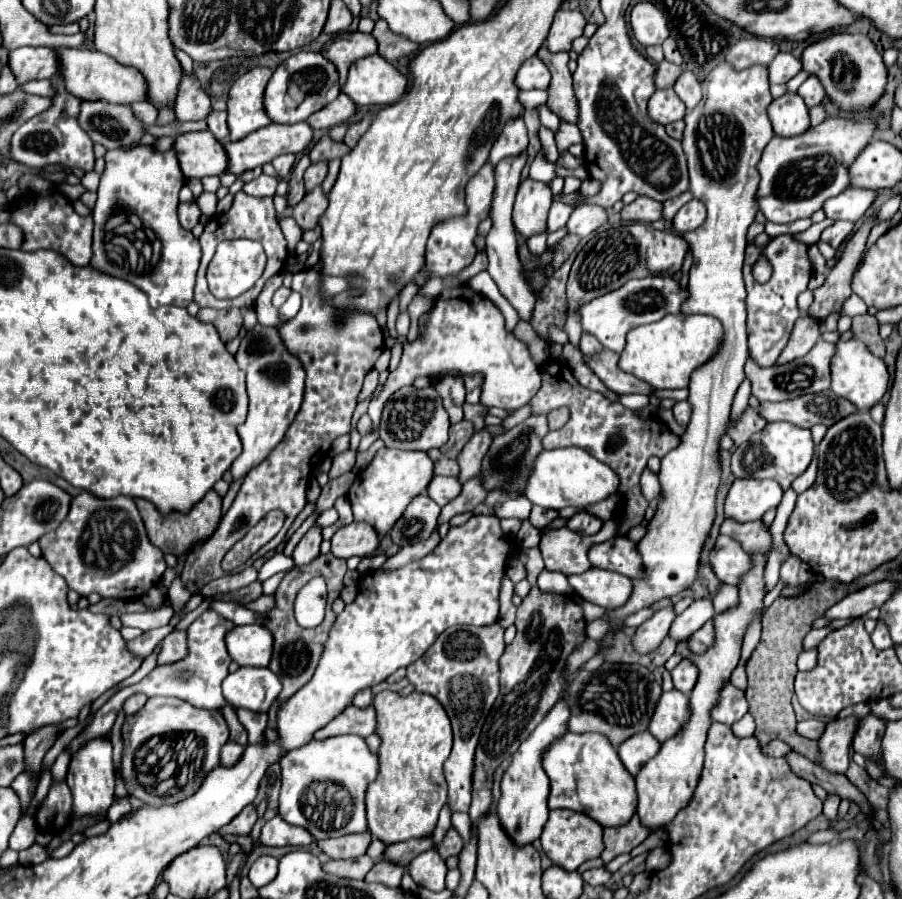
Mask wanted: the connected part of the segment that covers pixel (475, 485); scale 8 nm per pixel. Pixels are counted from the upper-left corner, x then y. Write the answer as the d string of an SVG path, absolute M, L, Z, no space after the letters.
M480 476L468 480L462 486L462 492L442 508L442 512L438 516L438 526L444 524L444 522L450 522L450 518L456 516L456 514L462 514L462 512L468 512L468 510L472 512L478 504L482 504L484 498L486 498L486 490L480 484Z

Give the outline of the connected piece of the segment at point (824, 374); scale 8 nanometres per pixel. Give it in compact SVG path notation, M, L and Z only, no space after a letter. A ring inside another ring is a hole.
M818 340L818 344L802 358L796 358L788 364L780 366L770 366L770 368L760 368L752 360L746 362L746 378L752 384L752 394L760 402L782 402L800 396L802 392L822 392L830 388L830 360L836 352L836 344Z

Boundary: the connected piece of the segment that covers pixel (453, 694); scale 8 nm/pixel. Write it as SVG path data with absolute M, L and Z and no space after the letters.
M468 624L452 626L448 632L428 648L424 658L408 666L408 682L416 692L434 696L452 722L454 748L444 764L444 778L448 784L448 808L450 812L468 812L472 800L472 768L474 752L484 726L484 720L500 692L498 686L498 658L504 652L504 628L488 624L488 628L472 628Z

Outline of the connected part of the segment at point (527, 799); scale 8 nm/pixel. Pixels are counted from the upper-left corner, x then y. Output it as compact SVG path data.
M564 696L546 712L544 720L536 726L536 730L520 744L518 752L512 758L510 768L502 776L502 796L498 800L498 818L508 836L516 844L530 844L540 838L542 828L548 820L548 794L550 794L550 780L542 768L542 754L556 742L556 738L568 732L568 716L570 708Z

